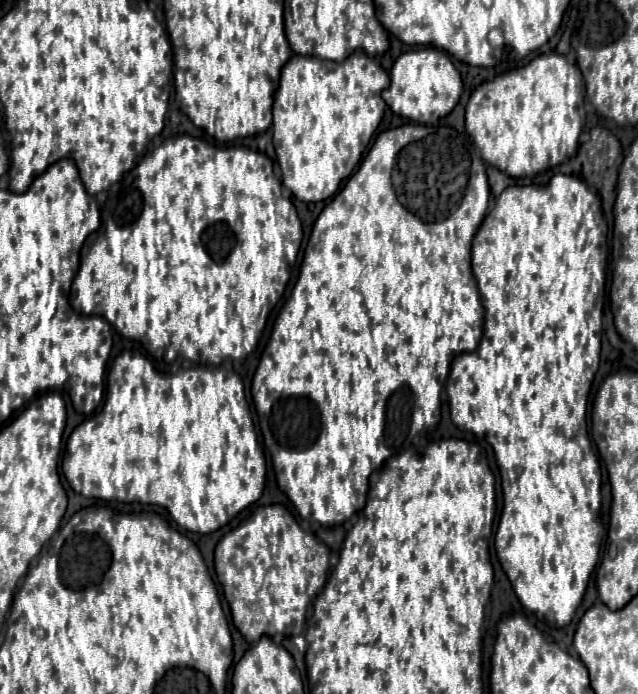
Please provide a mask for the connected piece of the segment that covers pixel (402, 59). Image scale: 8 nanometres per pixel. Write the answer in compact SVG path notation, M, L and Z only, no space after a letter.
M420 48L400 54L390 70L390 86L382 90L382 98L396 114L418 124L432 124L434 120L446 116L460 100L460 94L462 78L450 56L440 48Z

